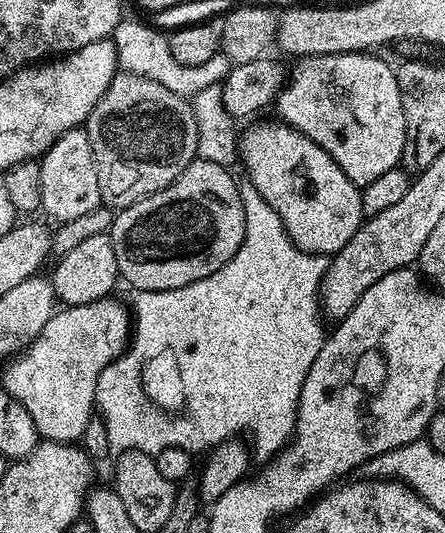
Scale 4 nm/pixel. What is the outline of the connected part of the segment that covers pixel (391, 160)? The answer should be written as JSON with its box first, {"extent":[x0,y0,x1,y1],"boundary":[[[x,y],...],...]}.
{"extent":[274,52,406,186],"boundary":[[[343,52],[342,54],[326,54],[325,56],[305,56],[297,59],[296,64],[286,76],[286,83],[280,89],[280,95],[274,101],[274,109],[281,121],[285,124],[291,124],[293,128],[297,128],[302,134],[306,134],[306,138],[310,138],[314,142],[318,142],[318,146],[322,146],[322,150],[326,150],[326,154],[330,154],[330,158],[334,158],[334,162],[338,162],[340,169],[346,174],[346,178],[350,178],[358,186],[363,186],[374,182],[374,178],[386,174],[386,170],[397,167],[402,158],[402,150],[406,142],[406,118],[402,110],[402,94],[398,90],[398,78],[396,77],[396,68],[388,65],[386,61],[380,57],[380,54],[372,52]]]}

